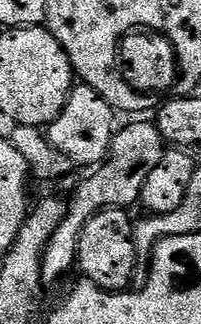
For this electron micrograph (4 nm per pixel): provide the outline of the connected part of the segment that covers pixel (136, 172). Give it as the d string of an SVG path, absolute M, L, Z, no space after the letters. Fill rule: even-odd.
M154 123L131 124L128 128L120 127L116 131L106 160L92 171L95 173L88 180L78 181L77 187L70 193L71 201L66 201L62 220L47 239L41 265L41 280L44 285L57 283L70 268L76 267L79 235L85 222L89 222L93 214L106 208L130 209L131 204L139 204L139 192L145 186L145 178L149 178L153 166L161 162L164 151L165 142L160 138L159 129Z

